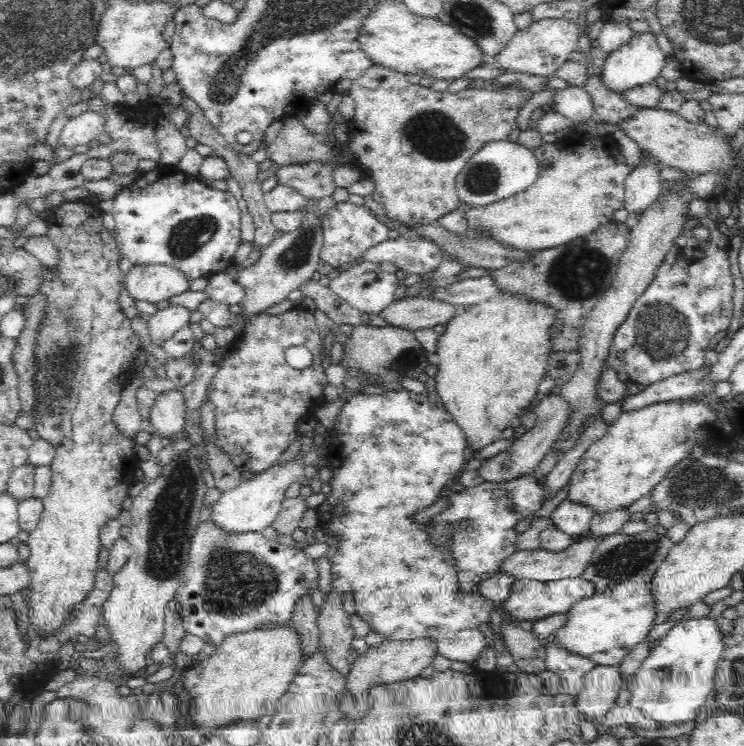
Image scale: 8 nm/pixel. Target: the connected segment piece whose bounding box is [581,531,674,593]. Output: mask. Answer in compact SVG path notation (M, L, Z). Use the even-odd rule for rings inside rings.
M652 531L633 535L614 533L610 538L600 542L600 546L596 548L596 552L592 556L590 566L586 568L581 577L594 583L596 593L604 592L610 585L616 584L618 581L656 571L667 557L672 545L674 544L668 537L656 535Z

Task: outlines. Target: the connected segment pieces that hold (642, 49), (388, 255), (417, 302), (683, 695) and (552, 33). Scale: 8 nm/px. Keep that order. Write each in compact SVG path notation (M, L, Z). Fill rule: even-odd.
M650 29L646 32L636 31L626 44L606 57L600 75L602 75L604 85L616 92L637 87L639 84L654 83L666 64L667 56L658 45L656 35Z
M420 236L408 240L404 237L388 239L367 248L360 259L360 263L382 265L384 262L396 264L399 270L405 270L412 275L424 275L430 270L436 270L443 260L443 252L429 240Z
M419 294L392 300L378 313L378 316L388 326L414 332L436 326L436 324L444 324L454 315L461 313L462 309L462 306L444 304Z
M704 616L703 618L688 618L688 620L677 622L643 660L642 667L638 668L633 683L628 686L627 693L632 695L630 704L640 708L641 712L648 714L650 718L662 722L663 726L693 720L696 714L703 710L706 697L715 690L715 672L718 660L721 659L724 650L725 637L716 619Z
M552 18L535 20L528 27L520 29L510 42L492 57L491 68L528 72L536 76L554 75L566 61L575 57L578 38L580 31L572 21Z

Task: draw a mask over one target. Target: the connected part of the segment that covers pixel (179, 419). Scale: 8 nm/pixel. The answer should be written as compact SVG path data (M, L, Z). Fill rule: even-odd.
M179 387L157 394L151 409L150 422L162 436L182 434L186 425L187 405Z

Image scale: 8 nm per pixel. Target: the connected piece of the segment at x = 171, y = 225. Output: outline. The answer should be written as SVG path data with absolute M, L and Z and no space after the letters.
M158 164L148 172L140 172L129 187L123 187L112 202L111 216L115 220L113 237L121 256L133 264L166 264L178 268L189 280L209 278L226 271L234 264L234 254L242 244L240 206L228 190L215 190L190 176L177 166Z

